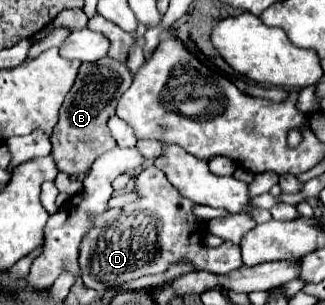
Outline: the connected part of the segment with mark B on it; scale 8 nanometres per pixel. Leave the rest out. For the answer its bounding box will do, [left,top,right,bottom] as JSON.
[52,57,132,175]

